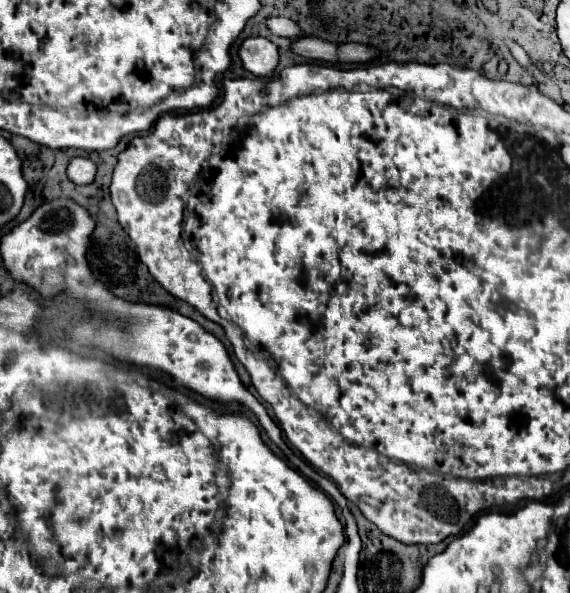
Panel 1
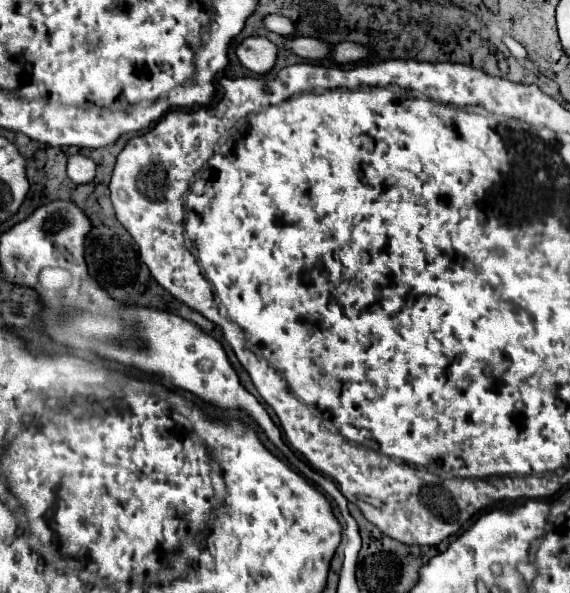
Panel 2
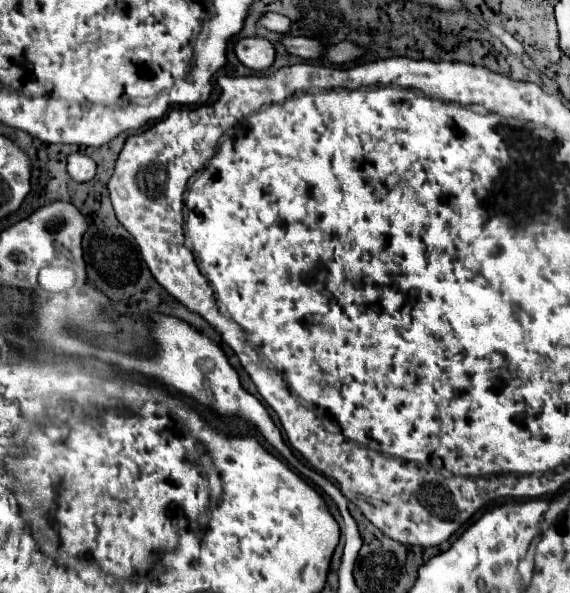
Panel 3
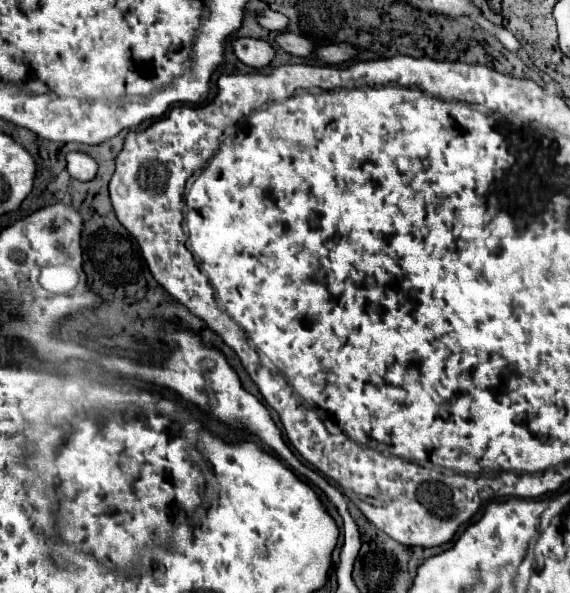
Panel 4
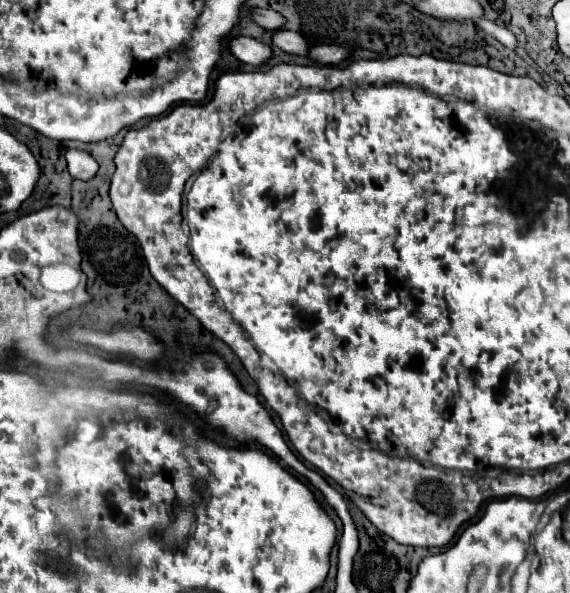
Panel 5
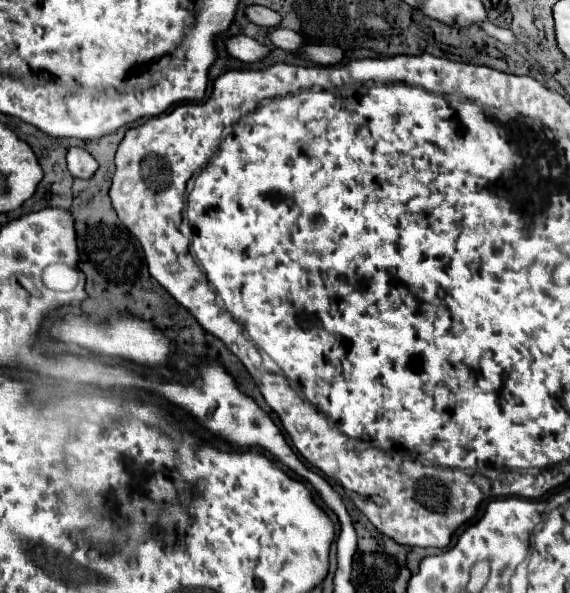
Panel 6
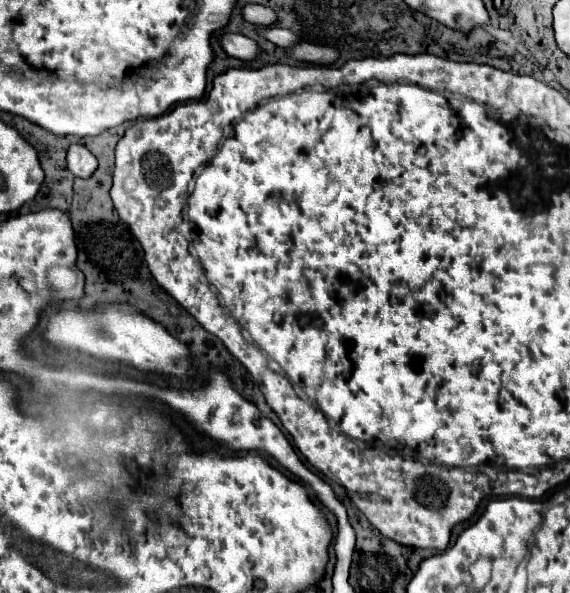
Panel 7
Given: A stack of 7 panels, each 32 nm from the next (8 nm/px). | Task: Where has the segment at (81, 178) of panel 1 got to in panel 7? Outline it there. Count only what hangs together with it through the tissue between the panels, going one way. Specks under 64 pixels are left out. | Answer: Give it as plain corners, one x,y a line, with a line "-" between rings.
72,144
68,148
68,170
74,176
78,176
78,178
92,176
96,168
98,168
98,160
96,160
96,156
86,146

